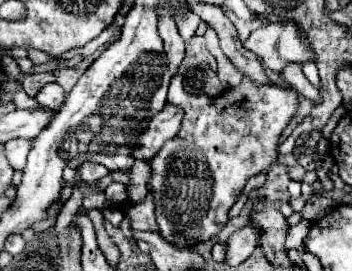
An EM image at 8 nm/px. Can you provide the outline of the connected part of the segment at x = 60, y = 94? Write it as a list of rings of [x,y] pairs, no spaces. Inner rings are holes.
[[[46,84],[38,94],[36,94],[36,102],[48,108],[60,108],[62,102],[66,98],[66,92],[58,86],[58,84]]]

